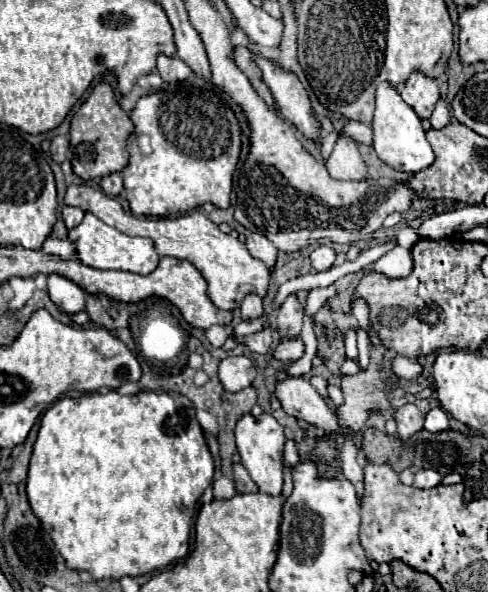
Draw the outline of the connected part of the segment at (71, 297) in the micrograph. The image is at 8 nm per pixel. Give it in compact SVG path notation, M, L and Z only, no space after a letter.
M49 274L49 296L61 312L77 314L85 310L85 290L61 274Z

